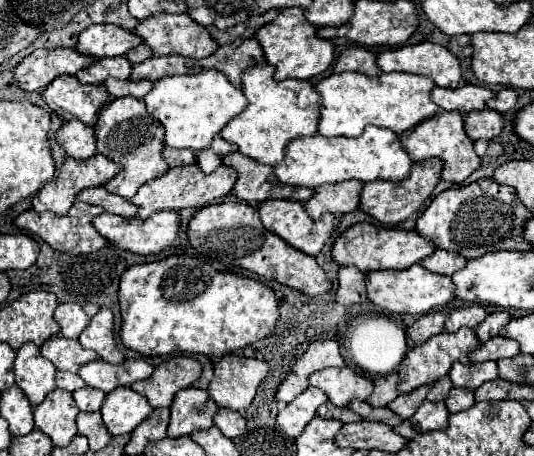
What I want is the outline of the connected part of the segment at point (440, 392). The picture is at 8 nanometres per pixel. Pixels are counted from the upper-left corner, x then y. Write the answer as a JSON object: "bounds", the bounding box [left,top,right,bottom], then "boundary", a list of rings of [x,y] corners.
{"bounds":[427,376,453,402],"boundary":[[[445,376],[445,378],[441,378],[439,382],[435,382],[435,386],[431,388],[427,400],[429,400],[429,402],[445,402],[447,396],[449,396],[449,392],[451,392],[451,388],[453,388],[453,384],[451,384],[451,380]]]}

